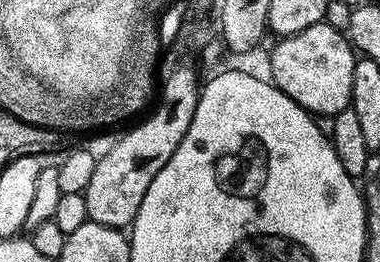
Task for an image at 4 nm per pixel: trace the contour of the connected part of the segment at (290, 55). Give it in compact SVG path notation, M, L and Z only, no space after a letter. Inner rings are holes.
M326 23L314 24L309 26L309 30L301 30L301 34L282 37L278 43L279 45L271 52L270 79L290 100L297 102L304 110L319 118L336 116L338 112L351 106L353 70L357 53L342 31Z

